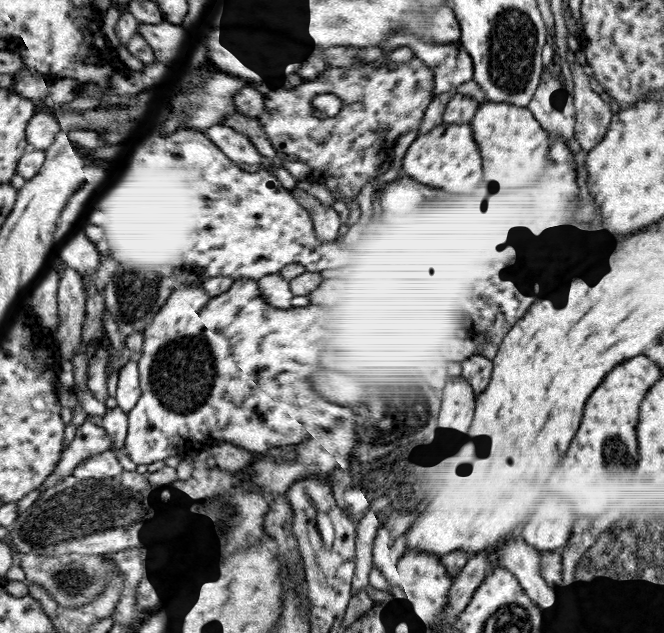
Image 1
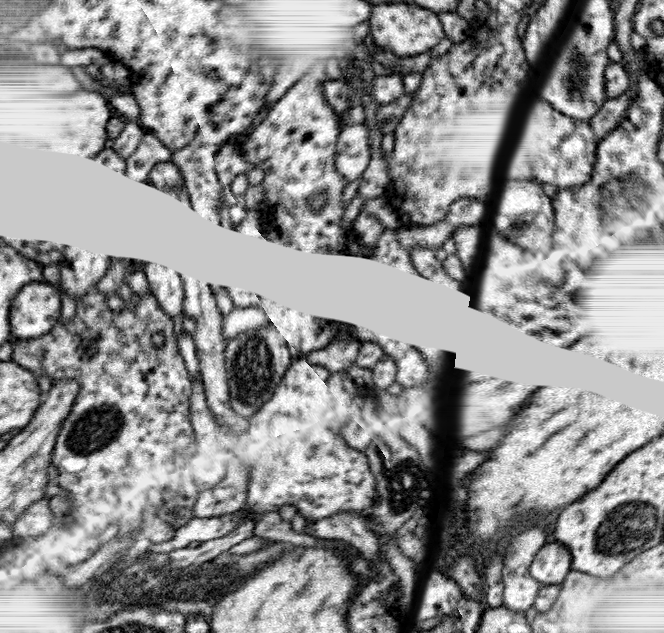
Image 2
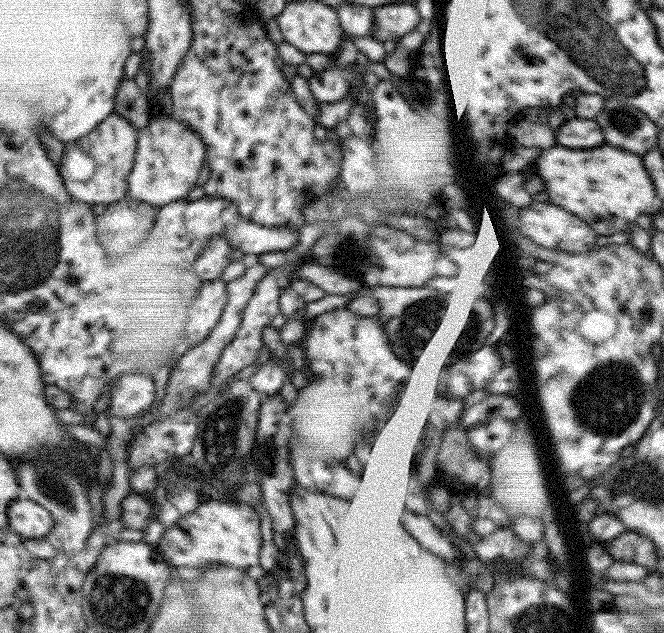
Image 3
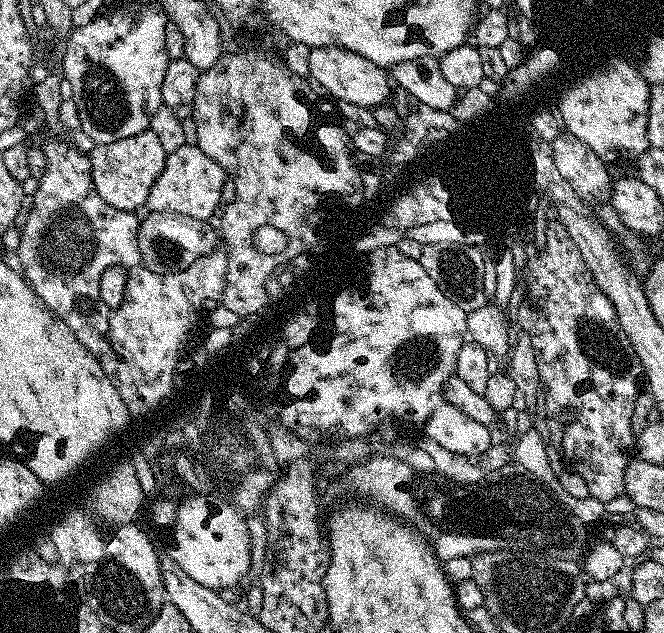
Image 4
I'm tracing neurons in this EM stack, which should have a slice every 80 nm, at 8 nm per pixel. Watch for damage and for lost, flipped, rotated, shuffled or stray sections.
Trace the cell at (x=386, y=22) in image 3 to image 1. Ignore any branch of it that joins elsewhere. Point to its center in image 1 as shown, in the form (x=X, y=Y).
(x=168, y=43)

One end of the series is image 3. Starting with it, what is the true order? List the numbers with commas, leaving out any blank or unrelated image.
3, 2, 4, 1

